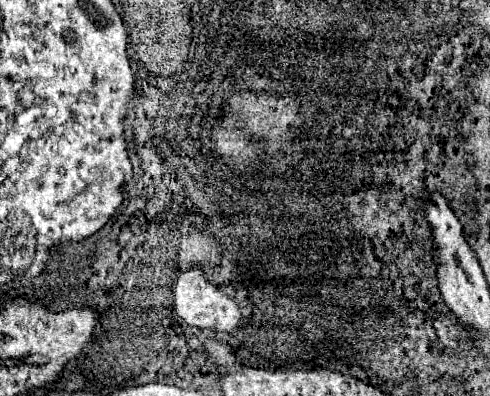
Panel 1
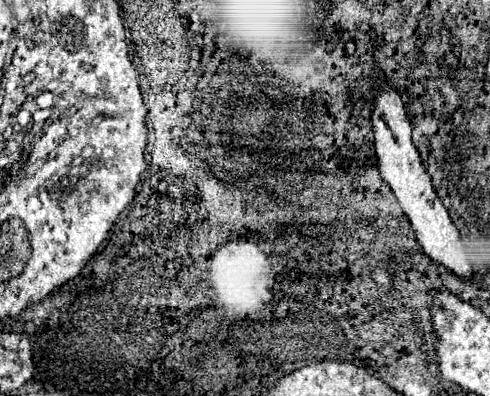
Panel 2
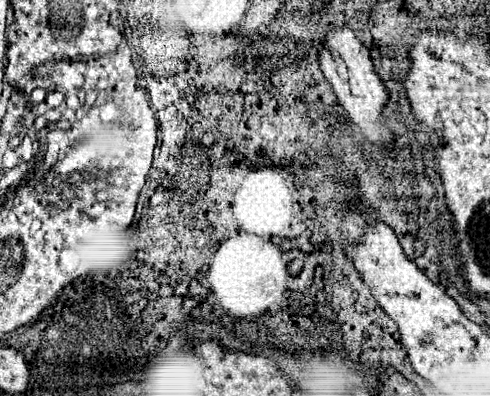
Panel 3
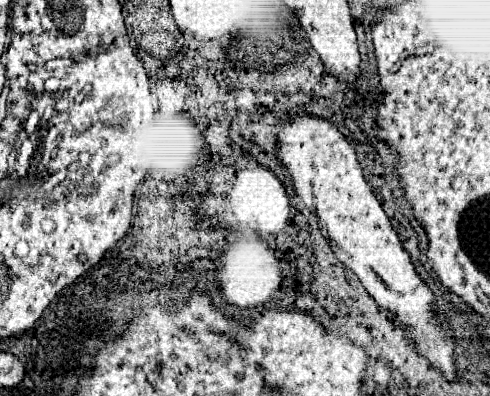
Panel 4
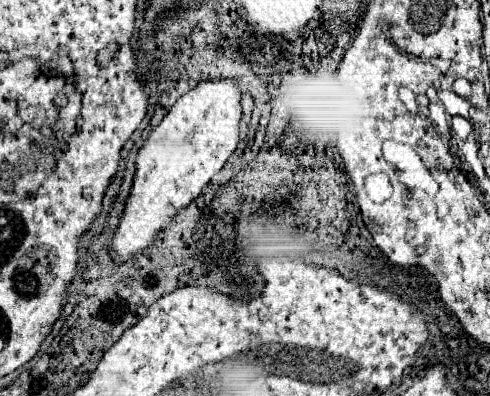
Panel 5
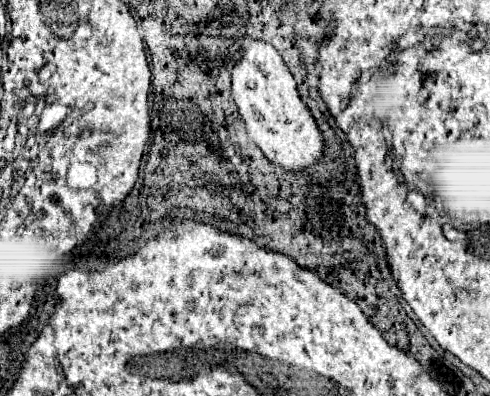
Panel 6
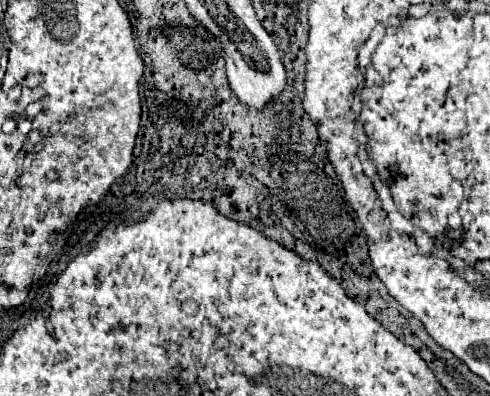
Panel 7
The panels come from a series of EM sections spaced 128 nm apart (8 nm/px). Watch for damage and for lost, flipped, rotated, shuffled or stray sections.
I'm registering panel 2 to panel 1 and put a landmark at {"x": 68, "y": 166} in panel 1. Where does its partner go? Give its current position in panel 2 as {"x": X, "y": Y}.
{"x": 66, "y": 159}

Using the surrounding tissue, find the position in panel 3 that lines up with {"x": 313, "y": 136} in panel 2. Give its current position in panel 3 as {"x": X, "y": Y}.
{"x": 308, "y": 129}

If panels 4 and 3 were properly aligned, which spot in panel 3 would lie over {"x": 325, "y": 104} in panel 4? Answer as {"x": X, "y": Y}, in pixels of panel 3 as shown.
{"x": 325, "y": 103}

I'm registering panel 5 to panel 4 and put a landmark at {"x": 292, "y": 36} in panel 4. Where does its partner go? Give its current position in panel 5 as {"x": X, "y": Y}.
{"x": 197, "y": 36}

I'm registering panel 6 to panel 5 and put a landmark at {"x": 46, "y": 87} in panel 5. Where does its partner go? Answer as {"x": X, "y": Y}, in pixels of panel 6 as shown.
{"x": 443, "y": 87}

